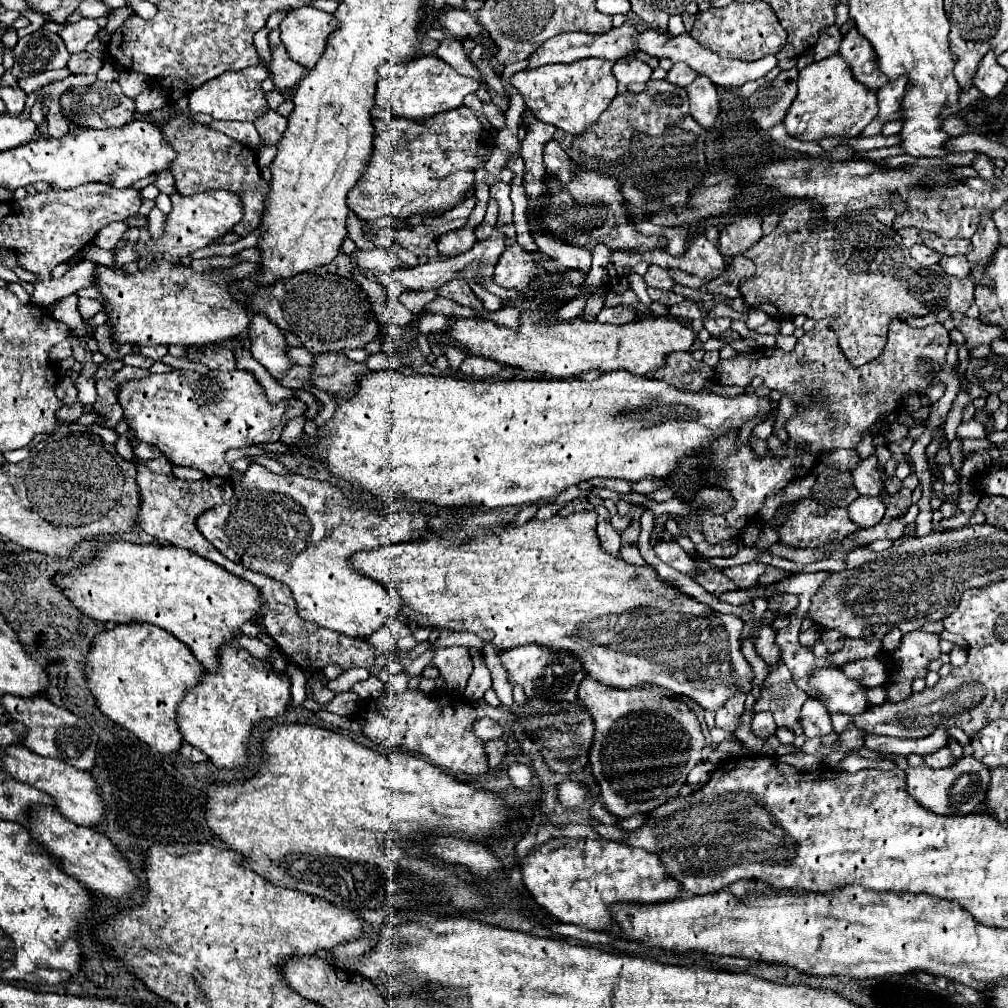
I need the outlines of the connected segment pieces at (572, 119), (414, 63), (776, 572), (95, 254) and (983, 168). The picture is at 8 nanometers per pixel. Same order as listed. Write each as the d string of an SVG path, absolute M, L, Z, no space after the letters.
M593 57L581 59L577 63L555 63L519 71L509 79L509 83L521 93L525 105L539 121L577 135L593 125L617 95L617 79L613 77L611 67L613 61Z
M419 55L401 63L383 63L377 69L377 105L391 109L397 117L425 119L463 105L465 95L479 89L479 81L459 75L451 65L435 55Z
M767 565L765 573L759 577L759 585L769 585L769 583L775 583L775 581L783 579L785 575L789 575L789 573L787 573L787 571L783 571L783 569L777 569L777 567Z
M93 246L93 248L87 252L85 259L111 267L112 269L116 268L113 249L107 250Z
M979 155L977 161L973 163L973 167L977 169L977 173L981 177L985 177L987 181L993 181L993 177L995 177L995 173L993 173L993 161L987 155Z

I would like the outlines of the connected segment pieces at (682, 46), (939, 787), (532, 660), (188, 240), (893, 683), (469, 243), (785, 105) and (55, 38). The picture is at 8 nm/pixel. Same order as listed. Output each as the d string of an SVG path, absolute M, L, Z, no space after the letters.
M645 31L645 33L639 35L639 45L641 45L641 51L645 51L653 57L669 57L673 63L679 63L679 61L687 63L699 75L709 77L715 85L721 85L721 87L741 87L747 81L757 81L757 79L765 77L769 71L773 71L777 67L777 57L775 55L767 55L767 57L763 57L759 61L753 61L753 63L735 61L735 59L721 59L713 51L709 51L709 49L701 47L697 41L693 41L693 37L689 33L667 39L663 35L657 35L655 31Z
M973 757L959 759L949 769L931 769L929 765L919 767L907 767L905 769L905 791L909 797L913 797L921 807L929 809L937 815L969 815L975 813L989 789L989 771L981 761Z
M525 645L525 647L503 651L501 665L507 671L509 683L523 687L527 699L547 699L547 701L573 703L577 697L577 689L579 689L581 681L585 679L583 665L573 655L549 653L549 649L541 649L541 645Z
M205 191L195 195L179 195L171 193L173 209L169 215L165 215L165 229L163 239L149 239L147 243L161 243L159 253L171 253L173 257L189 255L195 249L205 247L209 241L225 235L231 231L231 227L241 221L241 201L235 193L229 191Z
M911 631L903 635L901 647L891 653L895 661L895 677L891 675L885 683L889 701L897 703L911 695L911 683L915 677L927 675L927 665L933 659L939 659L939 635L927 631Z
M483 143L480 144L479 150L478 156L481 160L475 169L475 186L477 187L475 197L477 204L463 227L450 231L441 237L438 249L442 259L464 253L470 250L477 242L473 230L483 221L490 197L489 187L485 181L488 175L485 170L485 164L492 153L492 149Z
M799 69L781 71L775 81L763 83L757 93L753 93L747 103L753 115L753 121L761 131L769 131L773 125L781 123L787 115L795 95L797 95L797 75Z
M47 29L33 31L21 37L13 49L13 77L23 79L49 69L63 69L69 61L69 51L57 33Z

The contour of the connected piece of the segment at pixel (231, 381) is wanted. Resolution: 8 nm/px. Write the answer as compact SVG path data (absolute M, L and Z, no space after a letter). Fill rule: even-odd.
M173 369L161 375L149 375L145 379L131 379L123 381L117 391L119 405L123 407L125 421L129 429L135 433L139 441L155 445L161 453L173 463L183 467L201 469L205 475L213 477L229 477L231 465L225 463L227 449L245 449L251 443L273 443L279 441L283 425L307 411L305 403L299 399L285 399L277 405L271 405L263 387L257 383L253 373L233 369L227 373L213 373L199 375L191 369Z

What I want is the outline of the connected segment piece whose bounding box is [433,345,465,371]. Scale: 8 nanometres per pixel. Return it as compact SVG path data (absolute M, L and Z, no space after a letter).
M451 345L449 347L433 347L433 353L435 355L445 355L447 361L449 361L449 367L453 371L457 371L459 365L463 363L463 359L465 359L465 351L461 347L451 347Z

